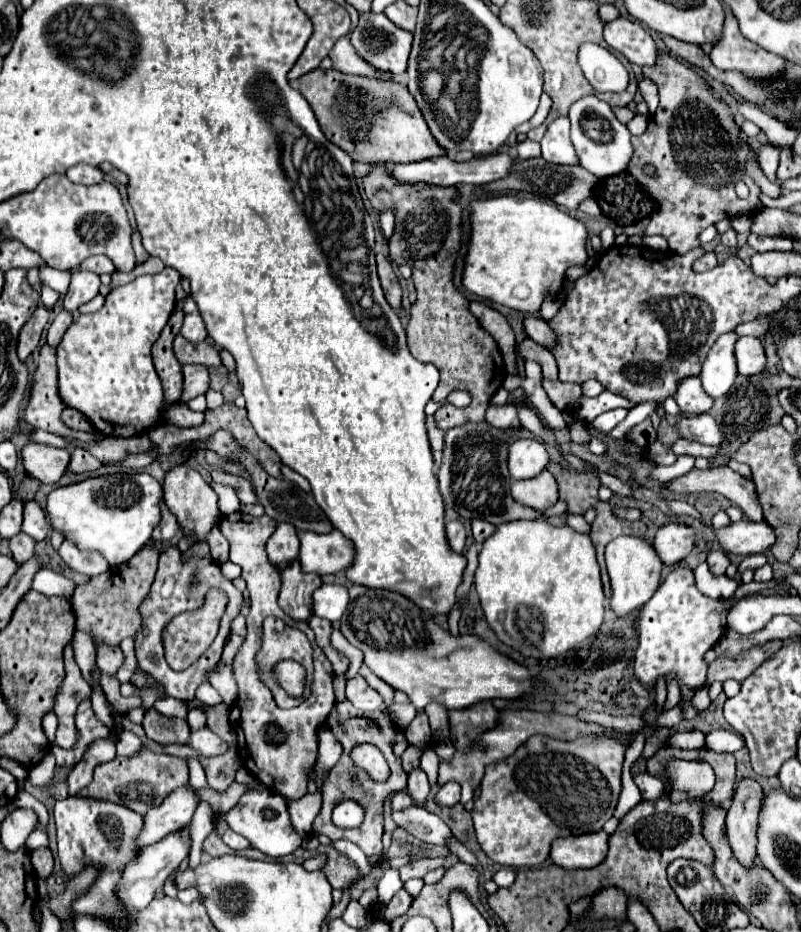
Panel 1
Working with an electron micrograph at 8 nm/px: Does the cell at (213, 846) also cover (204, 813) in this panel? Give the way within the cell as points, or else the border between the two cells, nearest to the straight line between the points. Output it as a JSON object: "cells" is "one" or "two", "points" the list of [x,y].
{"cells":"two","points":[[204,857],[204,854],[201,852],[202,843],[204,842],[204,839],[211,833],[211,830],[213,830],[214,822],[216,821]]}

